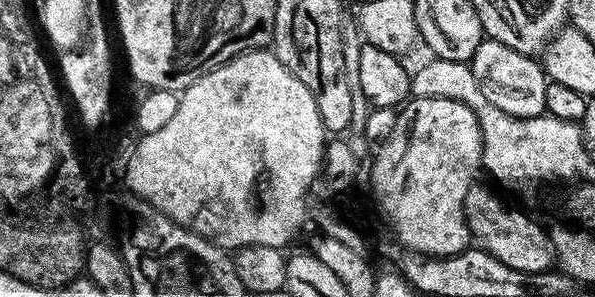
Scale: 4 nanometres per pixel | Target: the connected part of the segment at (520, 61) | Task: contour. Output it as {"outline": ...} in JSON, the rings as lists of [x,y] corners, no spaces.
{"outline":[[[486,38],[478,45],[469,62],[478,90],[498,109],[515,118],[535,118],[546,112],[545,91],[549,79],[542,64],[530,54],[506,47],[500,41]]]}

